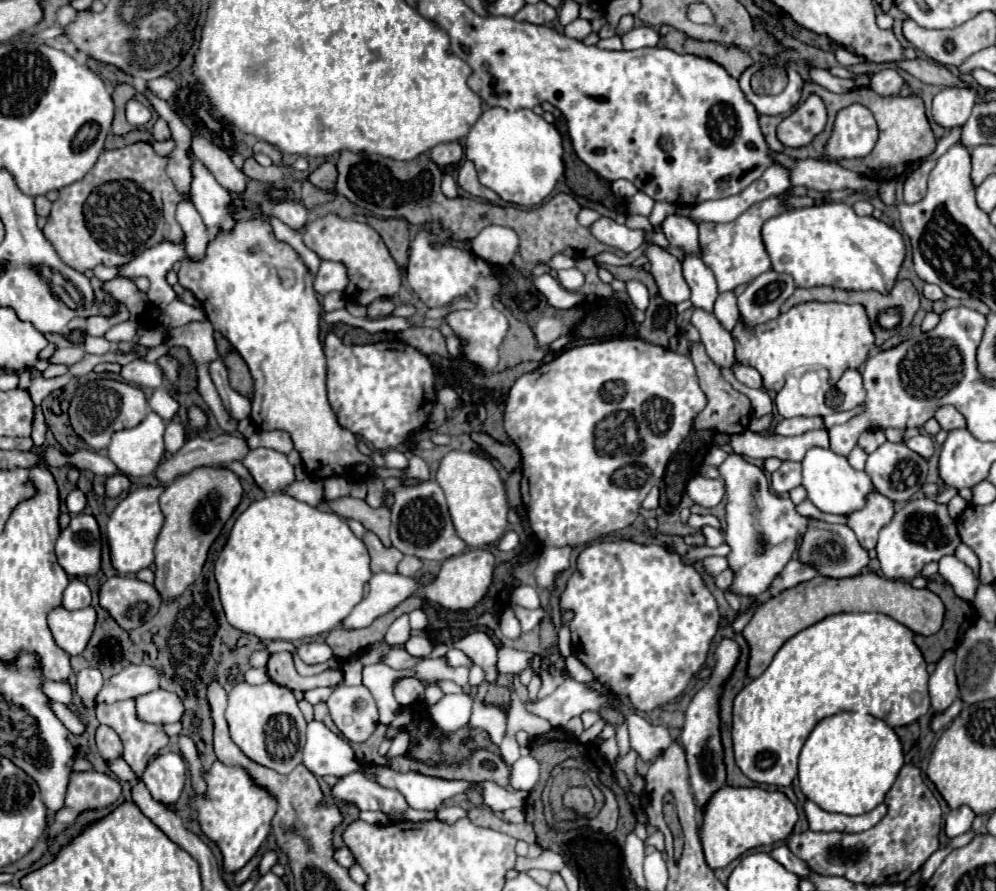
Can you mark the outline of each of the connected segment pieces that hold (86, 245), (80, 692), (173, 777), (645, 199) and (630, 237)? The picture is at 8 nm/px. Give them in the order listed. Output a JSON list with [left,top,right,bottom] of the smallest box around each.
[[44,141,188,273],[76,667,104,709],[144,753,188,803],[628,191,654,217],[590,217,644,253]]

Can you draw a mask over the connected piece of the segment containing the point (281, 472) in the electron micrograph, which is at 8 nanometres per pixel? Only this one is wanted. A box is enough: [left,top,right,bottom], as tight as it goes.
[242,449,294,491]

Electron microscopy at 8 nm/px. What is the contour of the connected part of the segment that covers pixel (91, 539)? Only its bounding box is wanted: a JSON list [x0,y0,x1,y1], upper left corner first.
[56,513,102,577]

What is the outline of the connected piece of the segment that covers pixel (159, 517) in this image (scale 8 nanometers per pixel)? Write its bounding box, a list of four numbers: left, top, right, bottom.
[108,485,164,573]

